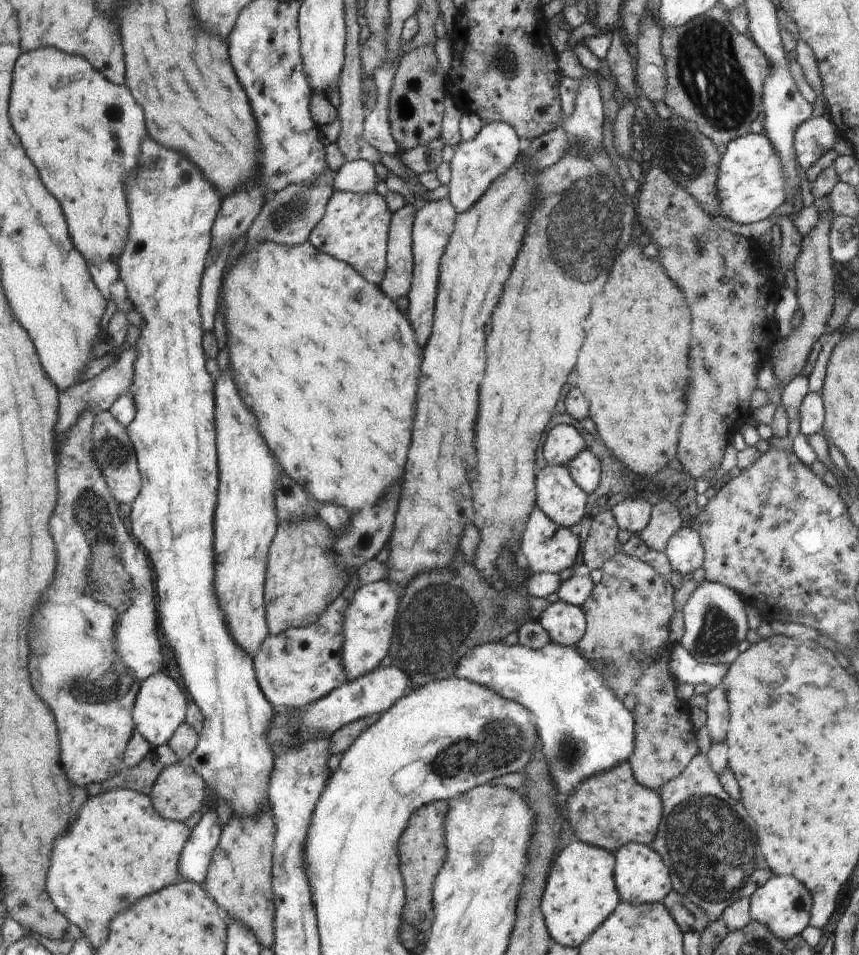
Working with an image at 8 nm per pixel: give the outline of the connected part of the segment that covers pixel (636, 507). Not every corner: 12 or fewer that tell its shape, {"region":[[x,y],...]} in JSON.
{"region":[[624,498],[611,508],[622,530],[638,535],[651,520],[652,504]]}

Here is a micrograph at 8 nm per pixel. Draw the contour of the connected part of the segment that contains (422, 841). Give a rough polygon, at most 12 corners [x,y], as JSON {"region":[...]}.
{"region":[[447,801],[411,812],[398,843],[403,920],[434,920],[433,884],[447,857]]}

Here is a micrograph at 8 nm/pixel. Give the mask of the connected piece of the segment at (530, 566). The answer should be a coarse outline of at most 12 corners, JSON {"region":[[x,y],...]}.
{"region":[[536,507],[519,550],[530,573],[572,567],[580,540]]}

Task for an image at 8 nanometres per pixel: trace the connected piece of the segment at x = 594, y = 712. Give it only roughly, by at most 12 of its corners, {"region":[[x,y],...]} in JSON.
{"region":[[482,643],[454,676],[531,710],[555,790],[629,760],[635,715],[601,665]]}

